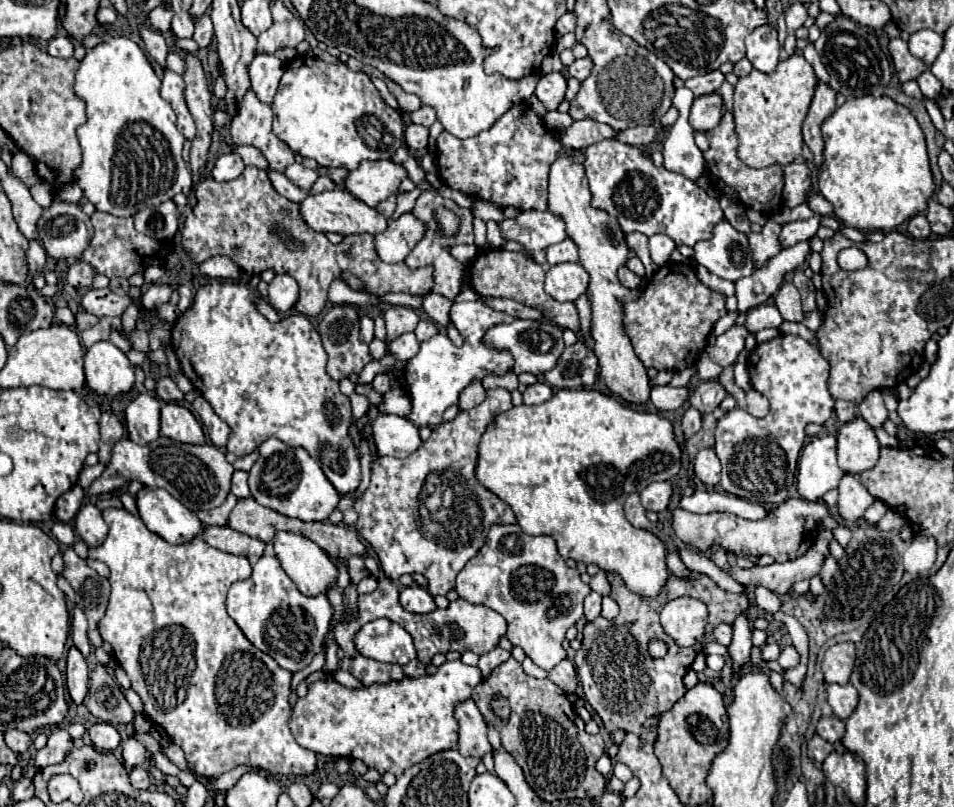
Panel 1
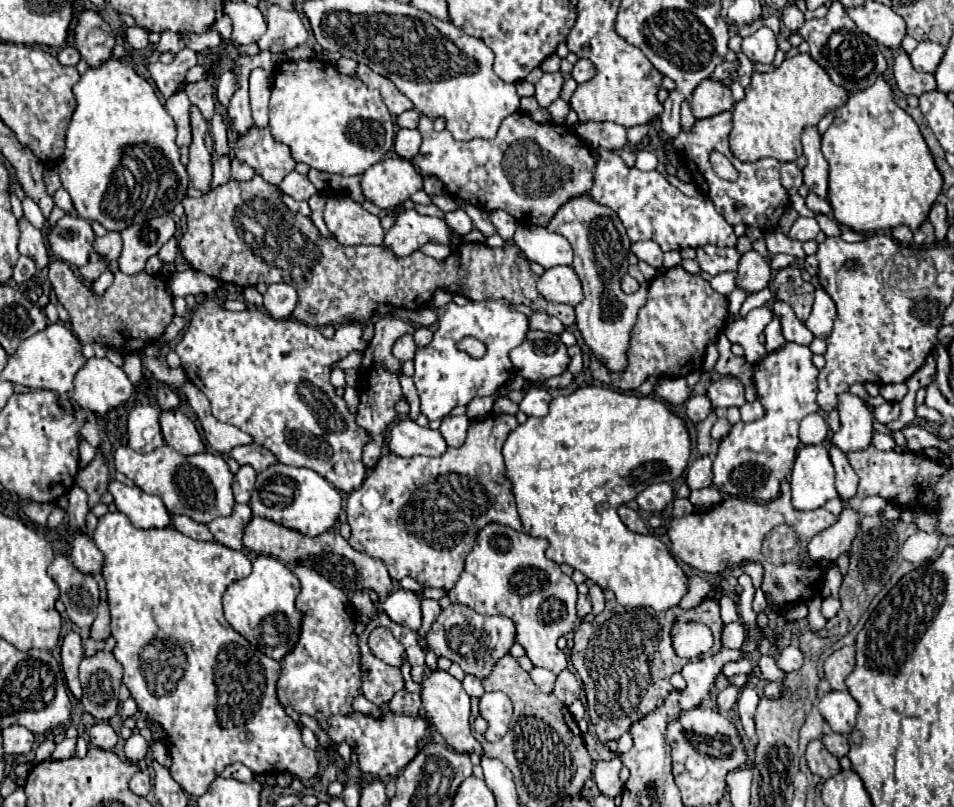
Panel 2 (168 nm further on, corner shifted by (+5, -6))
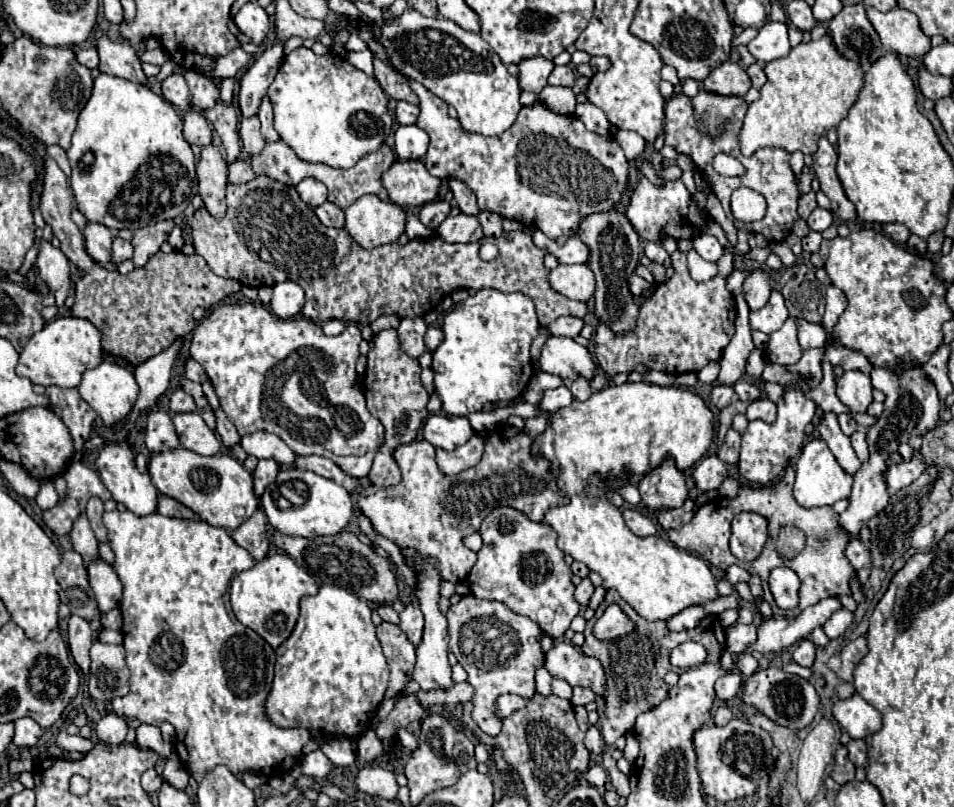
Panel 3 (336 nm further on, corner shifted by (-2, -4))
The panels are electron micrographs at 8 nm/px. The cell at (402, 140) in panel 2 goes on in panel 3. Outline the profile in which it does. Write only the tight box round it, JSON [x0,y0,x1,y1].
[395,126,429,160]

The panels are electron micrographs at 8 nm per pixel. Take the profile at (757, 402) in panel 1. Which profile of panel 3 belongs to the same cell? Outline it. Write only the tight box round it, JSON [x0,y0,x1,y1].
[747,398,777,422]

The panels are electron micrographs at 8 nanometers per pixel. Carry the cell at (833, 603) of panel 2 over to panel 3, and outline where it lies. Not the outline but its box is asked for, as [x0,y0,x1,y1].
[823,608,853,638]

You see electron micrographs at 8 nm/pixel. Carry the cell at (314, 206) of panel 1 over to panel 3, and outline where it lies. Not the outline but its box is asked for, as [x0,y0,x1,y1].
[345,194,405,250]

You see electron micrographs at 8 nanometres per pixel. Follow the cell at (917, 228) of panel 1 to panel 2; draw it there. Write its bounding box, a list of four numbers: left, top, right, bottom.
[892,226,912,246]

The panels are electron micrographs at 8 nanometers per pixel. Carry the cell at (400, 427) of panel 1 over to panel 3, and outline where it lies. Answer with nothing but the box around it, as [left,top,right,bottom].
[423,414,473,450]

